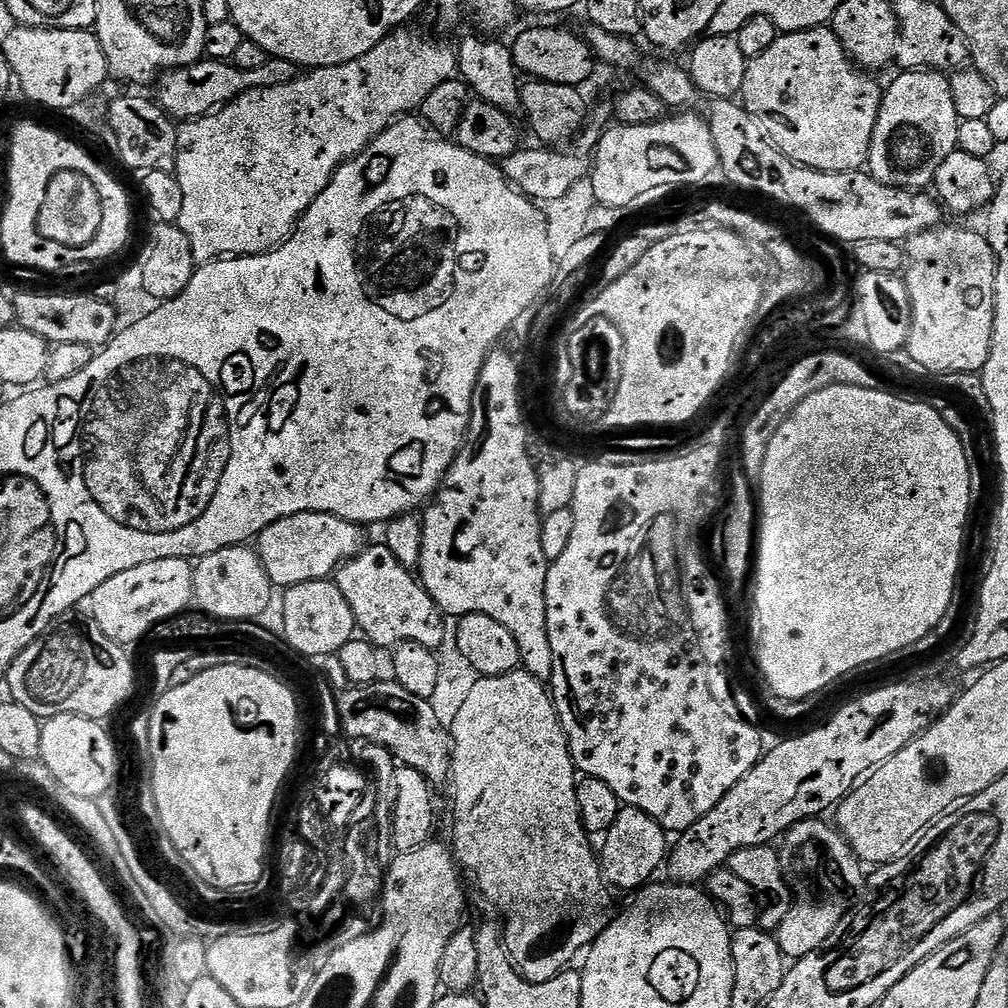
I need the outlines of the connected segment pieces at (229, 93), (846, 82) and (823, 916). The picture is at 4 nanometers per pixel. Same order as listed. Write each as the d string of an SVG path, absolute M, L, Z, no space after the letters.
M201 58L190 66L173 68L172 71L163 73L163 75L159 77L160 97L158 97L158 103L160 107L168 113L169 117L175 118L180 122L187 122L189 120L195 120L198 116L207 116L209 112L215 112L218 106L230 103L230 101L236 99L237 96L240 96L241 93L248 92L251 88L278 86L279 84L285 84L286 82L295 80L297 75L297 65L290 63L289 60L270 58L266 62L266 66L258 66L258 70L242 70L231 62Z
M823 26L801 32L777 35L774 46L766 54L751 57L746 70L742 103L747 112L764 126L768 139L795 164L819 172L854 172L868 163L870 138L882 95L881 85L876 85L845 52L831 27Z
M813 818L793 824L782 837L784 845L778 848L792 904L774 935L785 957L792 962L818 950L818 946L834 934L838 922L849 915L852 887L860 880L861 861L847 840L826 821L824 818Z

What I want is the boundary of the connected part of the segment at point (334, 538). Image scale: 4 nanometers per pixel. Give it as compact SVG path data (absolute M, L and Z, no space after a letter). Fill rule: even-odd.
M299 512L266 526L266 530L260 532L260 561L273 585L280 590L311 580L327 580L341 564L365 547L364 532L361 525L329 512Z

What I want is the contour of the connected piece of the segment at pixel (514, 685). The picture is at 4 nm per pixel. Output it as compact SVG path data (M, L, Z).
M517 670L514 672L507 672L501 676L486 676L477 679L474 690L470 690L470 694L466 697L466 702L462 702L462 710L458 710L458 714L454 718L454 722L450 726L450 743L452 745L452 771L450 773L451 783L456 783L456 809L452 812L452 848L456 851L456 856L460 860L465 860L468 864L476 864L476 876L484 884L492 884L492 891L490 897L492 902L496 904L497 910L500 912L503 926L504 926L504 942L508 945L508 954L513 964L516 965L517 972L521 973L525 980L532 980L537 984L538 982L546 982L550 978L554 978L557 974L565 971L569 967L568 964L576 955L579 957L591 945L592 941L596 939L598 934L602 934L602 930L606 930L609 922L609 917L605 916L592 916L596 912L596 903L600 900L600 895L603 894L604 888L606 889L606 881L601 875L600 861L598 859L597 849L591 848L588 845L590 834L584 828L584 823L580 817L578 810L578 794L576 793L576 785L578 783L578 773L576 771L576 763L572 761L572 751L568 745L568 736L564 732L564 728L560 725L560 716L556 712L556 703L552 700L551 691L546 687L545 681L534 678L529 672Z

